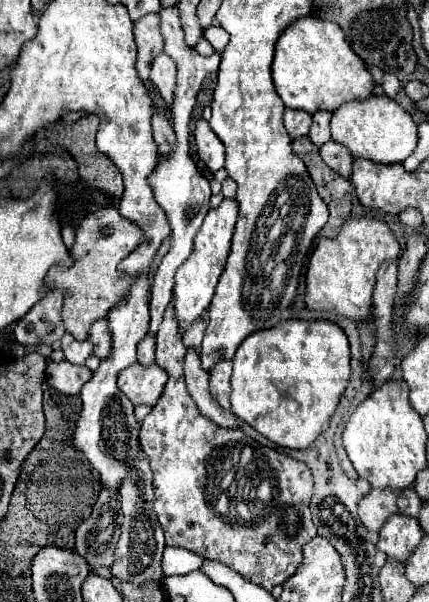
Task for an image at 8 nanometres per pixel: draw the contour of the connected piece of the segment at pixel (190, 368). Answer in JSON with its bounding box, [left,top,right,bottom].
[184,348,238,428]

